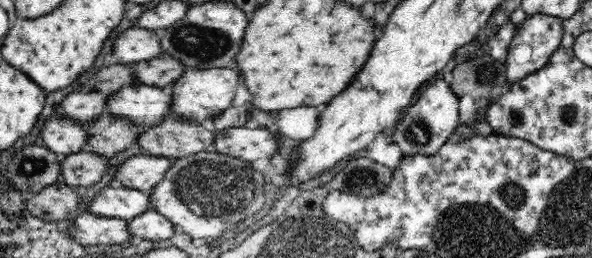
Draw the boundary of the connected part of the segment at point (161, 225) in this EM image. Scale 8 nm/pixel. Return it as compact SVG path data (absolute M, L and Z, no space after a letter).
M153 210L142 212L126 221L126 229L130 237L138 236L151 241L166 240L175 231L173 224L166 217Z

